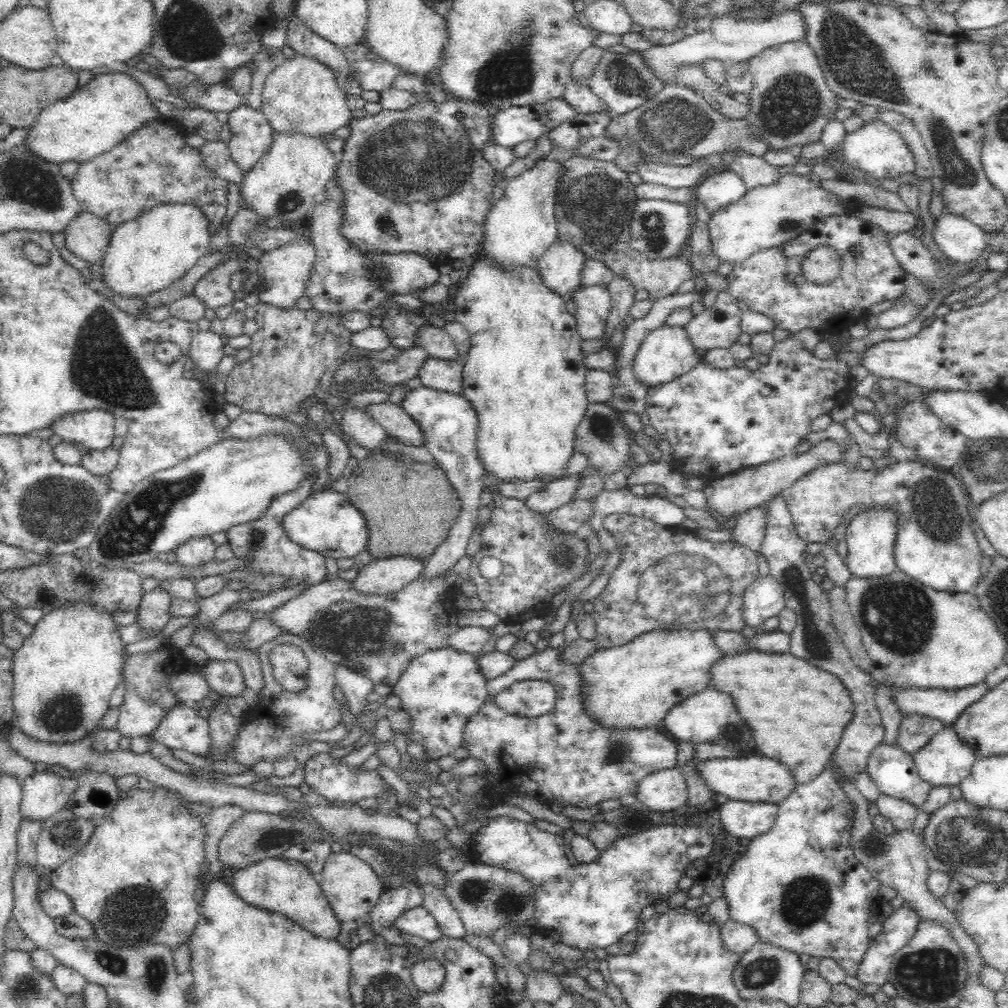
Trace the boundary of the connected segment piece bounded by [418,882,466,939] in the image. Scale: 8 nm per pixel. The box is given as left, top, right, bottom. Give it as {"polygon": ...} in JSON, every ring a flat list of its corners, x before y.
{"polygon":[[420,882,418,887,420,887,420,893,422,893,420,905,428,909,428,912,434,916,442,936,462,938,466,934,462,919,460,919,458,911,450,904,446,895,442,893,442,890,429,882]]}

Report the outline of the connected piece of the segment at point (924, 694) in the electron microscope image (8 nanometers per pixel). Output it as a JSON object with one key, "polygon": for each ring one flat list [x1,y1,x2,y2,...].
{"polygon":[[984,681,964,689,922,689,918,687,896,687,884,685,895,701,898,711,904,715,919,714,940,719,945,725,954,722,964,708,980,701,989,688]]}

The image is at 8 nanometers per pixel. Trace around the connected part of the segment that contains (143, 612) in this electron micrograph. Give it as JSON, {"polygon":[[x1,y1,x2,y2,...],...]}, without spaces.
{"polygon":[[160,584,154,590,144,593,142,602,140,602,137,624,154,633,162,631,175,617,170,614,172,600,172,595,162,589]]}

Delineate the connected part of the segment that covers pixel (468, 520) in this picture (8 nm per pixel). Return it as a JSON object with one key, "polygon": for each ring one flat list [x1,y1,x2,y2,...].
{"polygon":[[422,385,420,388,409,390,400,405,406,414,412,417,416,425,420,426,422,433,422,445,424,445,434,458,439,462,451,485,457,491,461,500,461,511,456,517,447,539,442,545,437,546,435,552,429,556,420,580,432,580,443,578,452,573,452,568,459,562,462,556,467,556,466,547,468,538,477,521,481,518,478,514,480,494,482,494,482,474,485,474,480,458,476,456,476,424,478,415,468,399,463,394,454,394,446,391,428,388]]}

